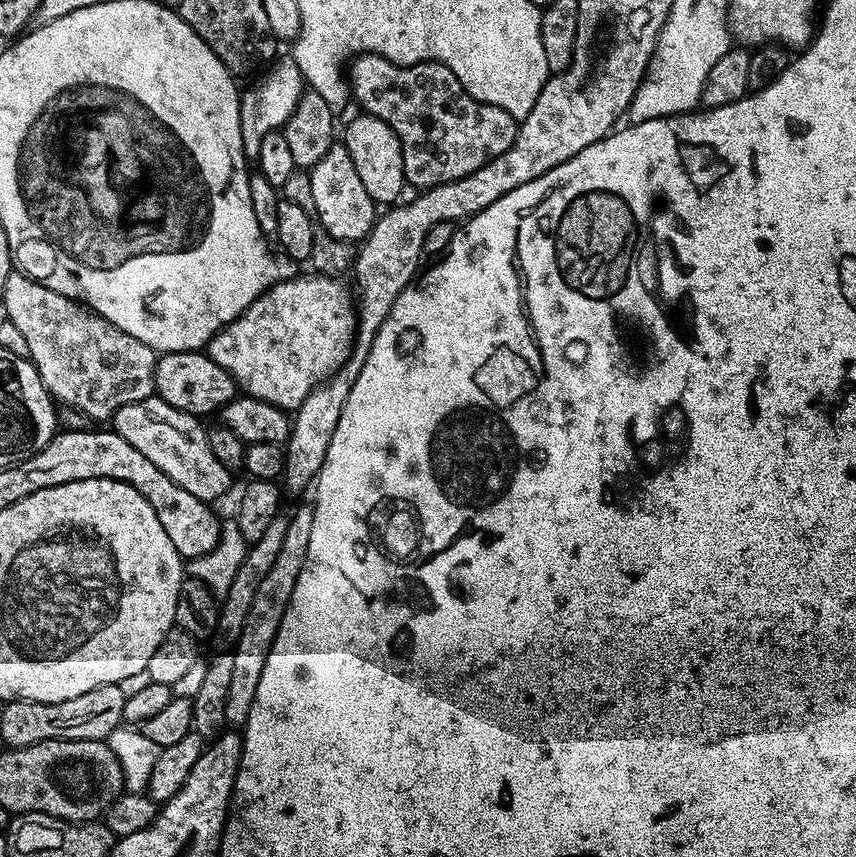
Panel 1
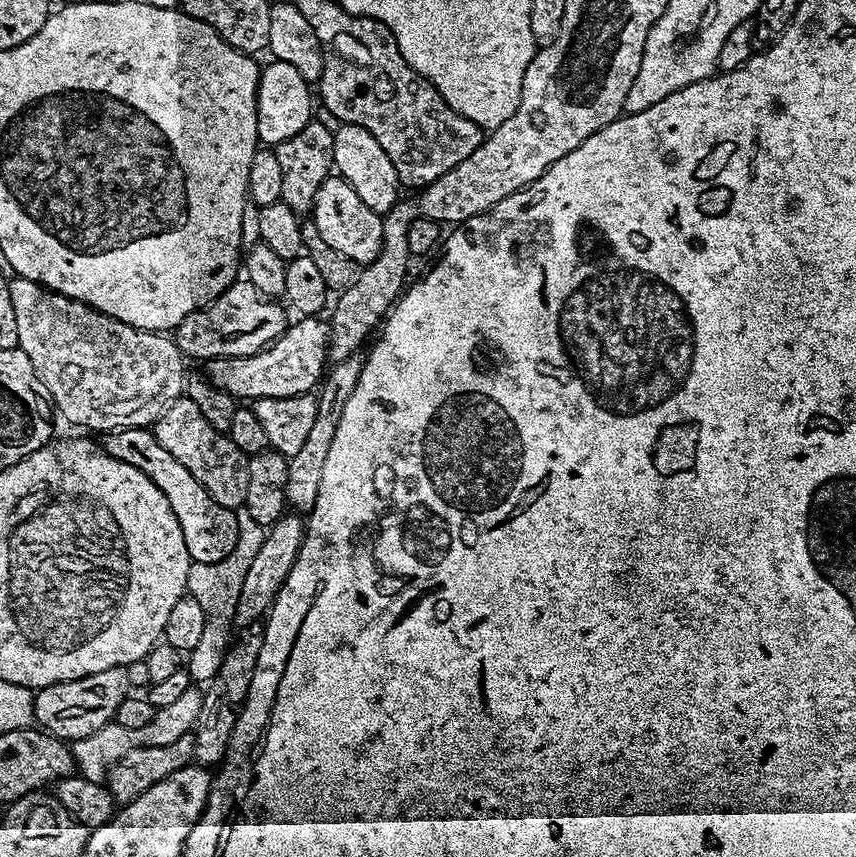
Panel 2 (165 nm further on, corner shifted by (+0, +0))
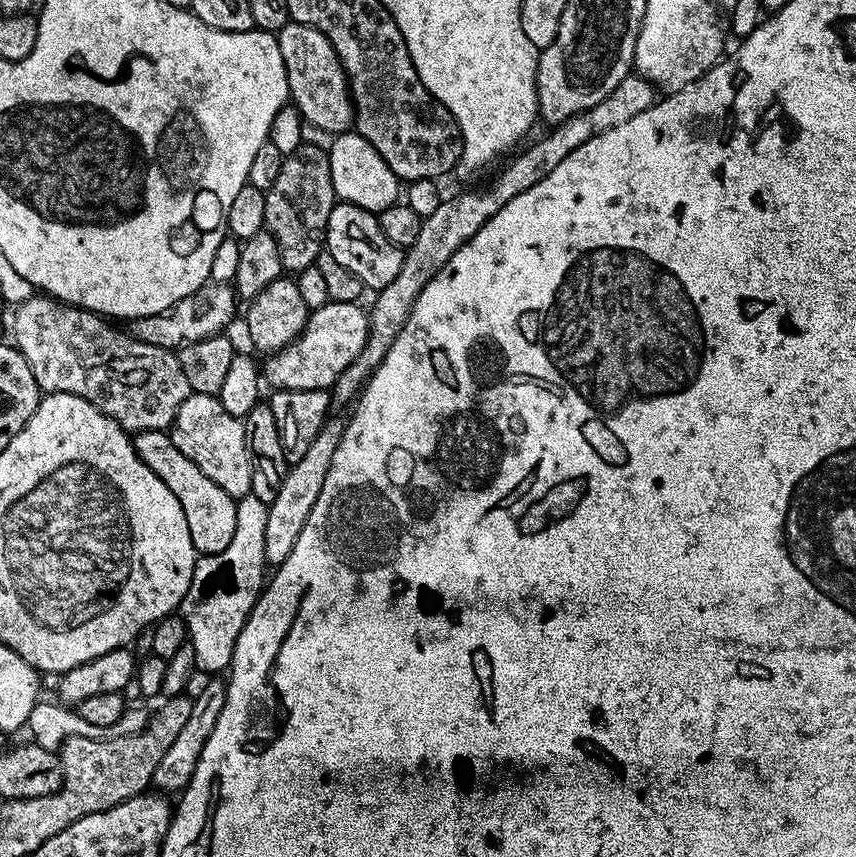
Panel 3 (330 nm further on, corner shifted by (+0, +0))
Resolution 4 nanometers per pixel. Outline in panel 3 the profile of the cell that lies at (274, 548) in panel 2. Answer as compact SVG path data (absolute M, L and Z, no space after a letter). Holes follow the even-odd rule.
M343 419L325 420L314 442L310 442L306 454L302 454L302 458L298 458L298 462L289 467L286 478L282 478L278 498L274 498L274 502L268 505L266 514L264 559L269 565L278 566L286 562L286 558L290 558L290 550L294 550L294 542L298 542L298 534L302 534L302 526L306 526L306 518L310 518L310 510L314 510L314 502L318 502L318 494L322 494L322 482L326 482L330 462L334 462L334 450L338 450L338 442L342 442L344 426Z

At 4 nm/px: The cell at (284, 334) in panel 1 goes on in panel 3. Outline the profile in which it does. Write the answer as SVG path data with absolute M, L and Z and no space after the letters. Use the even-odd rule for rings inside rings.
M203 284L194 294L186 294L174 306L162 310L158 314L146 314L127 321L126 331L138 338L138 342L146 342L150 346L179 350L185 344L192 344L195 340L219 336L224 328L236 316L238 297L228 284Z

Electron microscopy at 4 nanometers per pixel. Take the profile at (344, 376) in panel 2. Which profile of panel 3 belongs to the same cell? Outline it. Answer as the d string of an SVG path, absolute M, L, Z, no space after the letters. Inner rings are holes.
M630 74L622 78L622 82L618 82L618 86L614 86L612 93L602 98L598 106L577 116L571 116L562 124L555 125L549 131L552 132L549 136L534 141L525 152L517 151L515 153L517 156L485 188L480 188L477 192L460 192L449 200L441 199L436 205L434 214L423 217L422 230L418 230L418 238L414 238L414 242L404 253L402 270L398 270L390 286L379 289L373 295L376 297L372 300L372 308L367 309L366 346L362 346L358 358L354 358L354 362L350 362L350 366L346 366L346 370L342 370L342 374L338 374L338 378L332 383L331 407L344 408L348 403L349 407L357 399L369 376L382 362L382 358L390 354L390 346L394 346L394 338L398 338L402 326L406 326L406 318L410 318L410 310L418 294L422 294L426 282L430 282L430 278L434 278L434 274L438 274L438 270L442 270L442 266L450 262L454 253L470 238L474 238L474 234L478 234L478 230L482 230L482 226L486 226L486 222L490 222L490 218L494 218L494 214L498 214L498 210L502 210L506 202L516 200L518 194L542 182L542 178L546 178L546 174L550 174L550 170L554 170L554 166L558 166L558 162L562 162L566 154L578 150L582 142L606 130L614 130L614 126L622 126L622 122L634 118L634 114L642 114L642 110L656 103L657 99L658 92L653 84L639 74Z

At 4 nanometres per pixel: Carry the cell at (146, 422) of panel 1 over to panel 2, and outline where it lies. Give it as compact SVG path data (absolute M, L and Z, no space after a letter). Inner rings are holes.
M187 398L172 401L164 413L159 416L154 425L154 431L158 442L165 450L170 450L198 482L222 506L233 510L243 505L246 498L246 474L248 473L248 461L242 450L234 446L232 439L225 433L219 432L202 414L198 411L198 406L190 402Z

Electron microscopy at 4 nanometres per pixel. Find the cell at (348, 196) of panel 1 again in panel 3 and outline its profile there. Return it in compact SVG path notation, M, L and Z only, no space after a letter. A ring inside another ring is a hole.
M338 202L330 210L330 222L326 237L326 250L341 266L346 266L364 283L365 289L379 290L390 286L391 280L402 270L405 249L394 246L382 234L382 226L377 213L367 212L353 204Z

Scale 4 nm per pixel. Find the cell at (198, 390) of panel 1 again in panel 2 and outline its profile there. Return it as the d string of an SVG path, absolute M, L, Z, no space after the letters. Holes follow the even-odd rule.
M304 316L300 321L289 323L284 333L274 343L268 345L261 352L246 354L245 356L219 356L207 361L206 378L218 390L236 397L240 402L251 402L258 398L290 398L311 393L321 383L325 375L328 359L328 329L329 325L316 316Z

